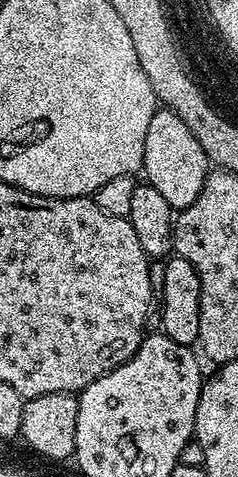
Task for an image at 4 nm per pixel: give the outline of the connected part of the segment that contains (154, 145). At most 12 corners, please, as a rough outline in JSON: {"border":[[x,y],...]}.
{"border":[[179,114],[147,126],[144,179],[174,210],[211,165]]}

